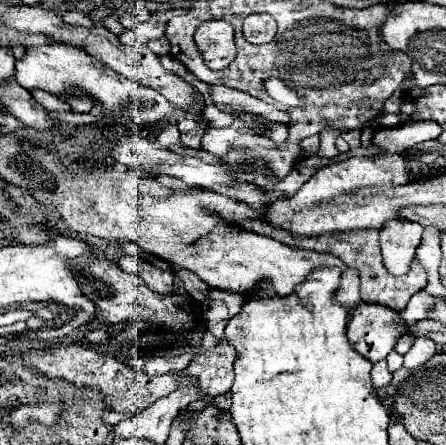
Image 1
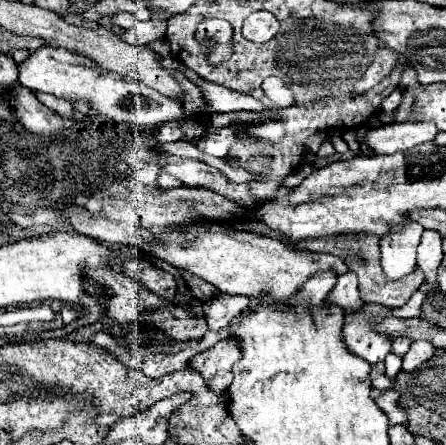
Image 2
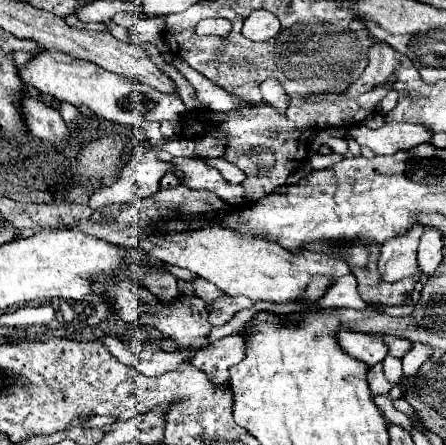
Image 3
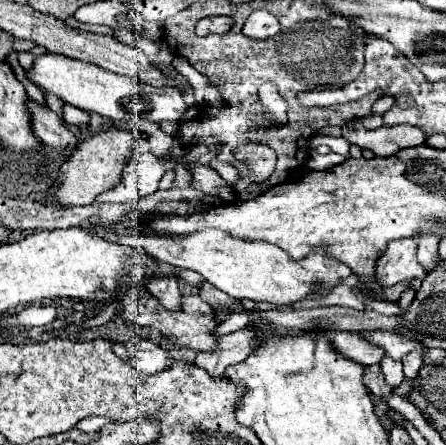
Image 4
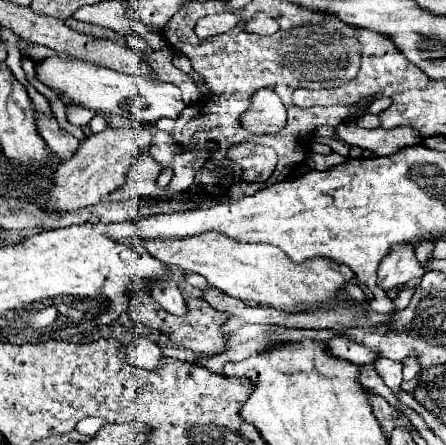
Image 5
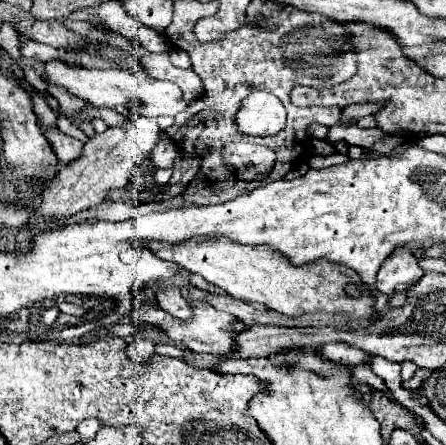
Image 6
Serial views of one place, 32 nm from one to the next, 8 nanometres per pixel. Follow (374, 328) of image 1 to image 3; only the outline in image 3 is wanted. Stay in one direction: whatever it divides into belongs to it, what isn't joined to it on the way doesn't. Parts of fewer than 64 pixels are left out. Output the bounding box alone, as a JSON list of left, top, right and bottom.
[338,328,388,366]

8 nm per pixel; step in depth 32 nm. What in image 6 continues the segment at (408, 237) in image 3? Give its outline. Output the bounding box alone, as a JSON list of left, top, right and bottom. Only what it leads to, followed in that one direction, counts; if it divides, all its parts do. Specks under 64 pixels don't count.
[376,246,424,308]

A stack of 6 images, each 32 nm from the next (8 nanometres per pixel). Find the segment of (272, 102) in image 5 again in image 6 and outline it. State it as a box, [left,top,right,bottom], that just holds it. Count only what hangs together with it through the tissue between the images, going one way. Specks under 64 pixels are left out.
[236,92,286,136]

